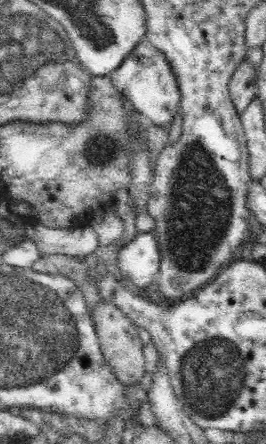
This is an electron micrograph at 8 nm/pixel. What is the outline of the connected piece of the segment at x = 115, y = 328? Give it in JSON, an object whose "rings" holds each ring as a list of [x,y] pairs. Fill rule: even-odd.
{"rings":[[[102,298],[99,299],[96,310],[91,312],[91,317],[104,360],[111,367],[115,378],[124,385],[140,384],[140,379],[144,377],[145,373],[146,355],[136,324],[126,318],[118,307],[111,302],[104,302]]]}

